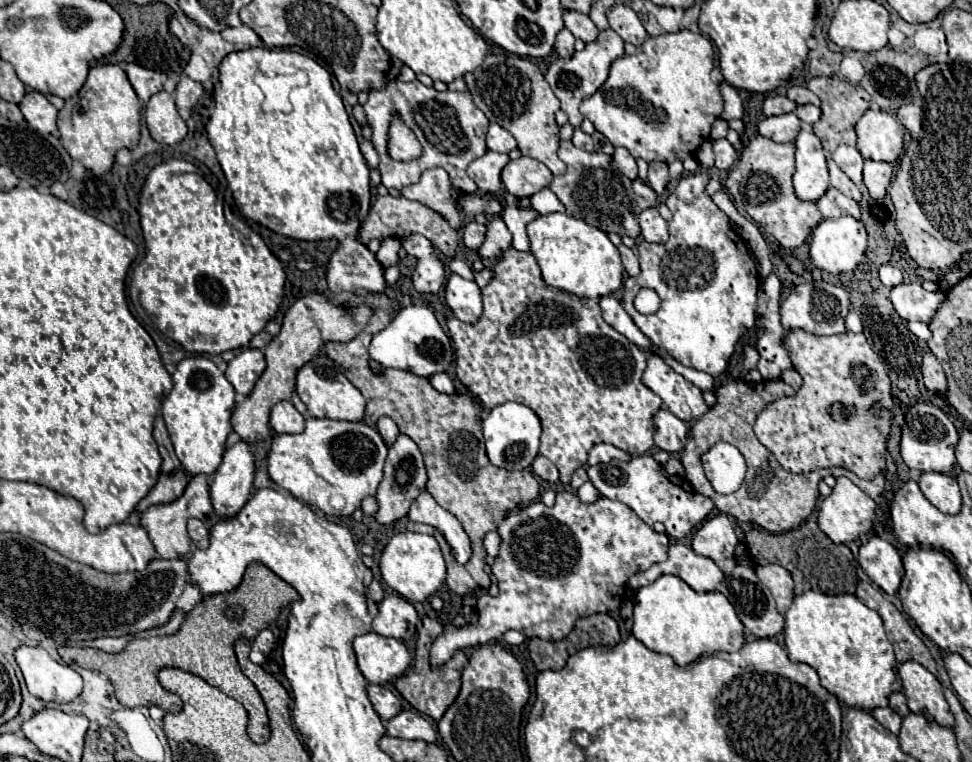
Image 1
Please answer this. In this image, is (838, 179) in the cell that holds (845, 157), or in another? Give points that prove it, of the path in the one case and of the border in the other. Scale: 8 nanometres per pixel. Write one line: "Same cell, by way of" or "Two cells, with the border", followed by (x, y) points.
Two cells, with the border (831, 156), (836, 161), (836, 164), (846, 173), (846, 176), (860, 188)

